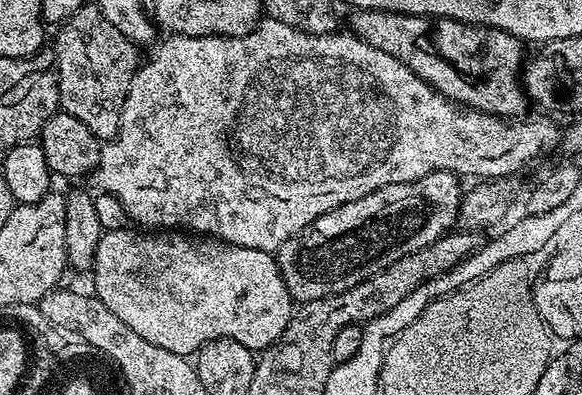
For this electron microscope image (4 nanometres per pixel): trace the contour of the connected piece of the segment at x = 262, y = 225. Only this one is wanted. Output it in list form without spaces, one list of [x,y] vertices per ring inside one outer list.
[[[264,18],[248,33],[241,36],[180,36],[169,35],[168,41],[157,50],[152,56],[152,61],[141,63],[137,68],[134,78],[130,82],[130,90],[126,90],[126,102],[122,106],[122,114],[120,115],[120,129],[113,140],[107,141],[100,150],[100,164],[94,173],[94,179],[100,183],[99,187],[106,192],[114,193],[122,202],[129,217],[137,225],[143,226],[148,230],[160,230],[165,226],[175,226],[180,230],[192,230],[188,228],[197,228],[197,233],[207,234],[209,237],[222,240],[226,244],[237,244],[243,248],[253,248],[254,250],[262,250],[263,252],[275,253],[276,249],[282,246],[282,242],[286,242],[290,238],[294,238],[306,226],[310,226],[310,222],[314,222],[314,218],[318,218],[322,214],[326,214],[330,210],[334,210],[339,204],[346,202],[354,202],[354,198],[362,198],[362,194],[370,194],[374,190],[378,190],[382,186],[390,186],[398,182],[410,182],[422,178],[431,172],[455,172],[461,178],[467,176],[480,176],[476,178],[501,178],[513,177],[516,171],[523,164],[528,164],[531,160],[536,160],[548,147],[555,145],[560,139],[561,129],[555,128],[548,120],[528,120],[521,119],[519,122],[509,122],[507,119],[498,116],[487,116],[484,112],[475,110],[465,110],[463,107],[457,106],[452,101],[447,100],[441,92],[436,92],[422,78],[418,78],[418,74],[414,74],[414,70],[410,70],[402,62],[398,62],[396,58],[390,54],[386,54],[382,50],[378,50],[374,46],[370,46],[364,40],[360,40],[357,36],[345,34],[343,31],[337,30],[330,34],[306,34],[300,32],[296,28],[286,26],[286,22],[278,22],[271,18]]]

